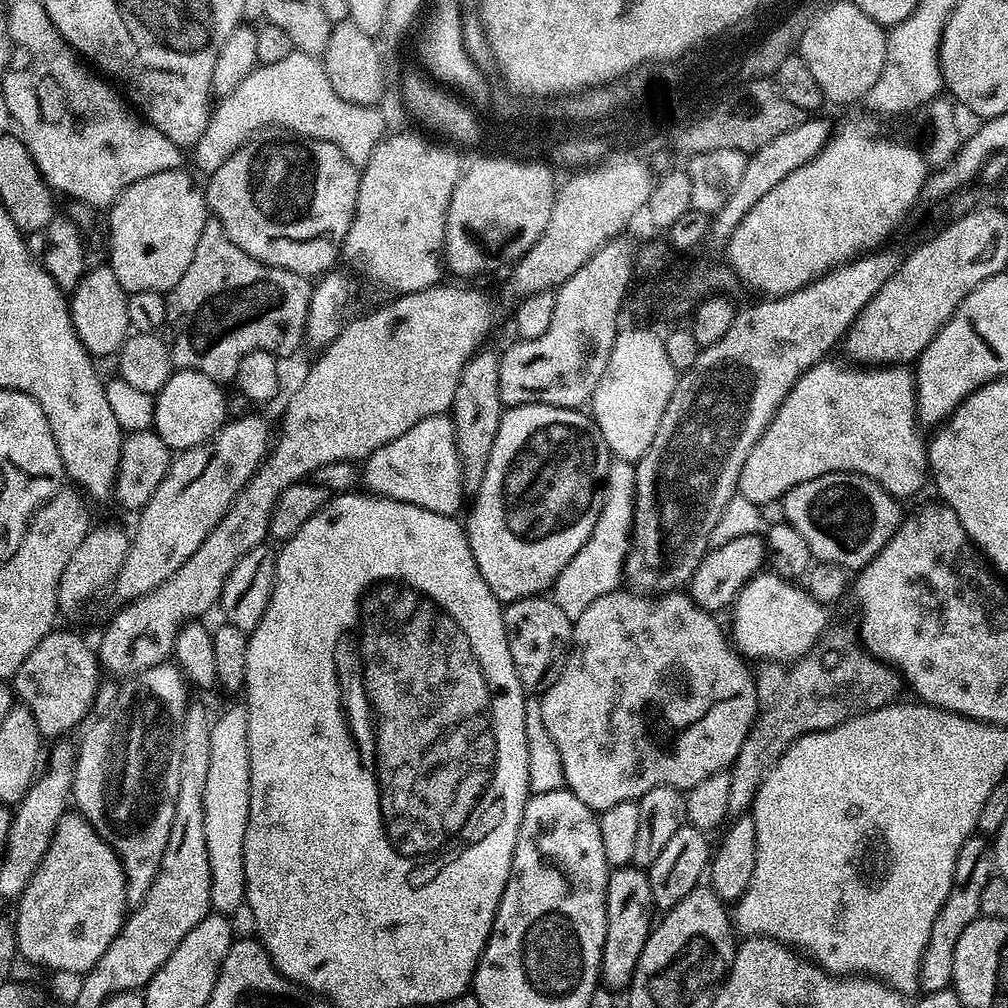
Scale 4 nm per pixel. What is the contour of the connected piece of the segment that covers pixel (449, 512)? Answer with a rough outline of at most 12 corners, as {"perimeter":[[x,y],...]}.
{"perimeter":[[451,415],[363,461],[371,495],[455,517],[466,493]]}

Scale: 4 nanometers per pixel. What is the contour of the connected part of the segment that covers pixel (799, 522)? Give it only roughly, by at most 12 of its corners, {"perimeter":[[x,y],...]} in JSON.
{"perimeter":[[827,472],[791,488],[783,519],[813,557],[872,561],[902,519],[870,478]]}

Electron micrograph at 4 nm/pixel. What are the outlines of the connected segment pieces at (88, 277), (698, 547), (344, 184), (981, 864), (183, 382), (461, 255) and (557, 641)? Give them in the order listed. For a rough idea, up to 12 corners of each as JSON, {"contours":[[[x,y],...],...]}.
{"contours":[[[110,266],[71,289],[74,330],[93,358],[115,357],[131,329],[129,293]],[[886,246],[741,307],[635,461],[623,583],[683,589]],[[250,138],[207,177],[250,258],[319,278],[358,202],[338,146]],[[989,837],[962,840],[920,963],[920,992],[949,991],[954,946],[994,875]],[[173,371],[155,393],[154,430],[173,450],[225,423],[224,391],[206,374]],[[480,156],[461,171],[442,264],[511,266],[542,238],[547,163]],[[544,594],[507,601],[510,658],[525,693],[566,666],[573,621]]]}

